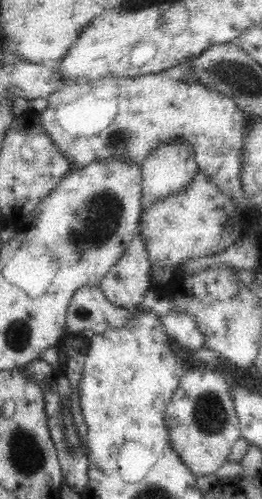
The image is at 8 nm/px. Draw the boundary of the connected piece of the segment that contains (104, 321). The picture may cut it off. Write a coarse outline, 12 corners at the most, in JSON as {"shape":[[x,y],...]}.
{"shape":[[99,287],[71,299],[65,329],[102,334],[126,326],[134,309],[111,304]]}

